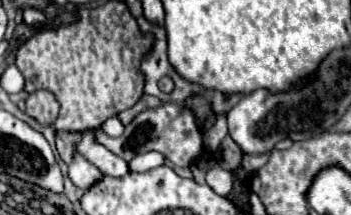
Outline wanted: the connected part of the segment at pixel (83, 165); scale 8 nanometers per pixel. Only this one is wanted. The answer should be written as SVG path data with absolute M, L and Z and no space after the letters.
M75 153L75 159L69 165L69 179L81 189L89 189L93 183L101 179L101 171L95 169L93 163L89 163L87 159L81 159L81 155Z

